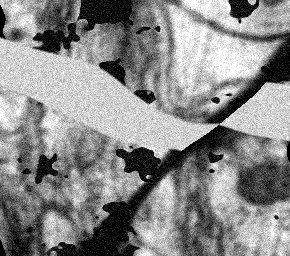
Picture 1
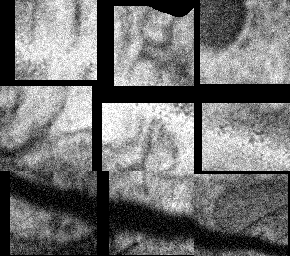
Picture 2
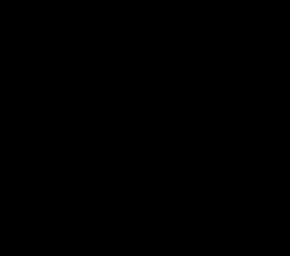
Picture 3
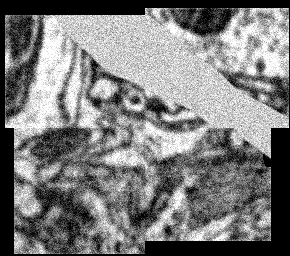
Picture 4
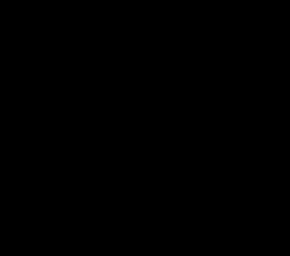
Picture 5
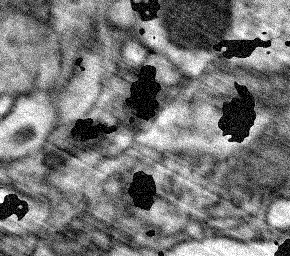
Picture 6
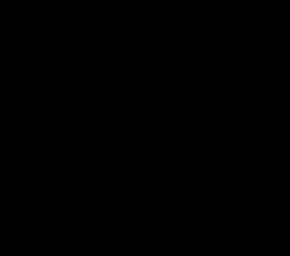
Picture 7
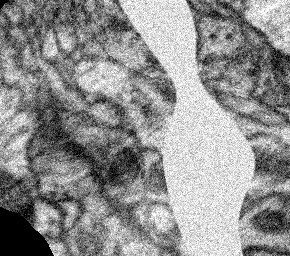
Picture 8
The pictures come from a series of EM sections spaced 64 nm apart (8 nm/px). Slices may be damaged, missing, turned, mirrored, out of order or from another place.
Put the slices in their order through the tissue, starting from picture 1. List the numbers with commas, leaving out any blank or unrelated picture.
1, 2, 4, 6, 8

